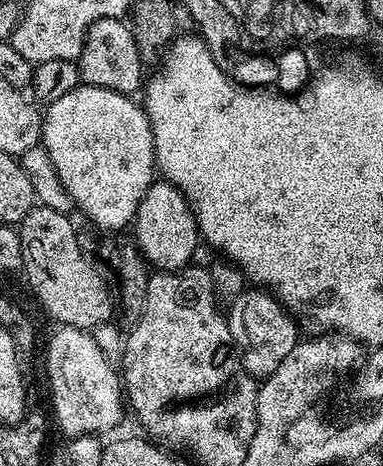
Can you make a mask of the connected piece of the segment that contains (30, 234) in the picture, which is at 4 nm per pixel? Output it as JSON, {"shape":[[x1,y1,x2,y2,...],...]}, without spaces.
{"shape":[[38,204,30,208,18,228,18,236,22,240,22,262,24,272,27,272,26,280,35,298,54,321,91,330,100,324,109,323,116,306,111,289,109,292,103,276,84,254,70,218,67,213,52,210,51,207]]}

